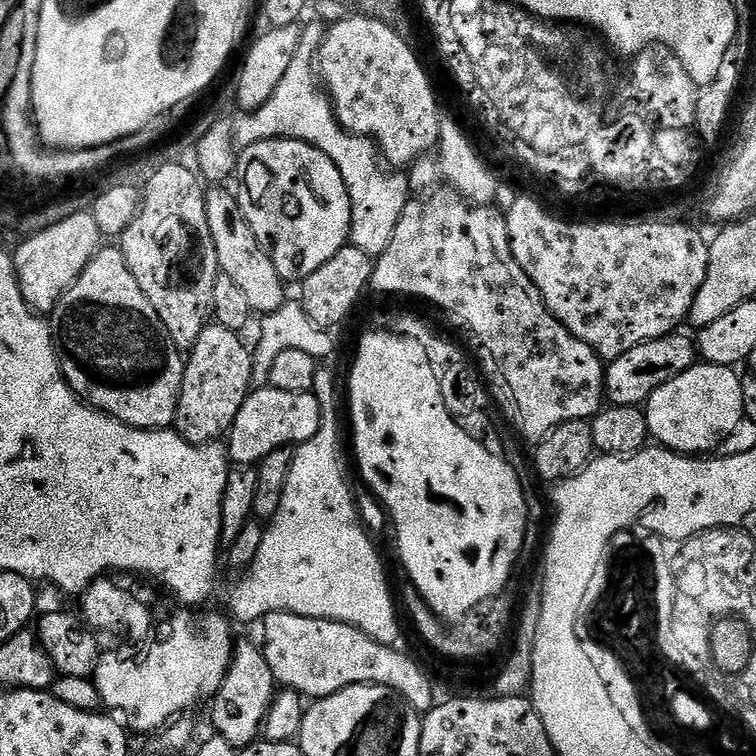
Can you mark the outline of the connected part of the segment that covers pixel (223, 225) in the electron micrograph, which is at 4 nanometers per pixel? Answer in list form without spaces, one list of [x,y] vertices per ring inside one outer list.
[[[212,186],[207,189],[204,201],[221,273],[234,278],[235,284],[242,289],[244,297],[250,302],[253,313],[267,314],[278,311],[286,301],[286,282],[278,274],[266,249],[258,242],[254,230],[250,230],[240,209],[239,199],[233,193],[231,196],[224,186]]]

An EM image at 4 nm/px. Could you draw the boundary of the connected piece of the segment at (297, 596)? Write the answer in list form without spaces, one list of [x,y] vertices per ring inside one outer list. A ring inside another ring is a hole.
[[[324,366],[316,369],[312,391],[320,399],[320,414],[322,417],[320,429],[318,434],[314,434],[314,438],[310,438],[295,449],[292,458],[292,469],[286,482],[286,490],[282,494],[282,506],[278,506],[274,519],[267,525],[264,543],[258,550],[252,564],[239,577],[241,578],[240,585],[233,590],[232,597],[228,600],[229,606],[232,607],[233,613],[231,612],[231,615],[233,617],[236,615],[244,624],[254,623],[254,625],[272,611],[286,611],[290,614],[301,615],[302,618],[330,619],[334,622],[348,623],[352,627],[357,627],[358,630],[364,632],[370,638],[376,639],[379,643],[395,645],[397,643],[396,639],[400,636],[400,624],[396,621],[396,608],[392,605],[392,592],[388,589],[388,580],[384,577],[384,568],[380,565],[380,556],[376,553],[376,548],[372,545],[371,538],[364,533],[364,528],[360,525],[359,518],[356,517],[356,504],[352,501],[352,492],[348,489],[348,480],[344,477],[343,466],[340,465],[340,424],[336,421],[336,380],[324,369]]]

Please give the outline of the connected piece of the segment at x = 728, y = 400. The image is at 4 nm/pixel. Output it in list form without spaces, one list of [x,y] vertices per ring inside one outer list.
[[[697,362],[690,370],[678,374],[670,382],[666,382],[646,401],[648,414],[648,431],[651,439],[657,445],[663,446],[677,454],[708,454],[711,448],[719,449],[724,439],[734,429],[740,427],[744,419],[744,407],[742,406],[741,377],[736,376],[735,367],[727,368],[707,362]]]

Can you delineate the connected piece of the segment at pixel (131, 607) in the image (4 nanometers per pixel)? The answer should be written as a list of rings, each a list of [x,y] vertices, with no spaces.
[[[101,578],[85,588],[83,619],[89,628],[97,633],[105,632],[116,640],[128,640],[128,644],[120,644],[113,652],[105,651],[96,662],[94,679],[103,707],[113,713],[125,712],[127,723],[132,723],[131,731],[152,732],[156,734],[177,718],[188,714],[195,704],[211,701],[228,673],[234,655],[234,639],[232,628],[228,625],[229,617],[204,616],[199,620],[191,616],[191,611],[180,610],[171,616],[168,612],[155,612],[148,604],[143,604],[128,588],[123,588],[116,578]]]

